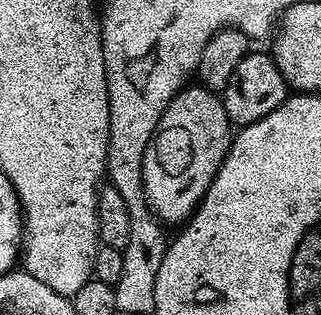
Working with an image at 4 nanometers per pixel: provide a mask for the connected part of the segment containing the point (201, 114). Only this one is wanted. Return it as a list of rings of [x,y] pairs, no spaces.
[[[184,86],[183,90],[175,94],[173,101],[165,109],[143,158],[143,184],[147,200],[155,216],[167,225],[170,223],[182,225],[191,218],[192,213],[199,207],[200,201],[205,197],[209,185],[213,185],[213,177],[217,177],[229,153],[233,138],[233,124],[225,113],[222,98],[205,86],[191,86]]]

